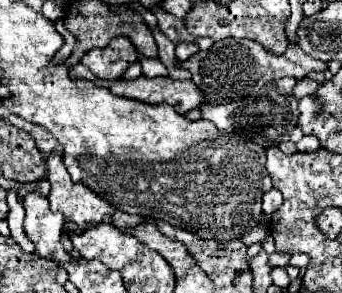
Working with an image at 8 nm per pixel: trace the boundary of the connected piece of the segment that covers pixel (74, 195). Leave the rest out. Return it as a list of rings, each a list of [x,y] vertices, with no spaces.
[[[55,152],[47,158],[47,180],[51,182],[47,196],[51,210],[61,212],[65,220],[75,222],[79,228],[89,228],[91,224],[99,224],[105,216],[111,216],[113,208],[105,200],[87,190],[87,186],[71,182],[61,156]]]

